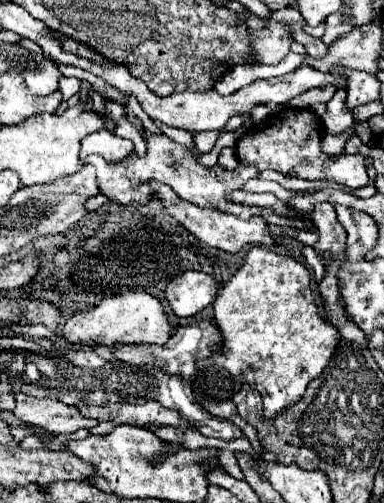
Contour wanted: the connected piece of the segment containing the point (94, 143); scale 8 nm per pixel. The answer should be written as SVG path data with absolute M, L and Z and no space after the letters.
M100 129L88 137L82 139L82 147L80 147L80 159L86 161L88 155L100 155L104 157L106 163L120 163L124 161L130 151L134 151L134 143L128 139L120 139L114 135L114 131L108 129Z

